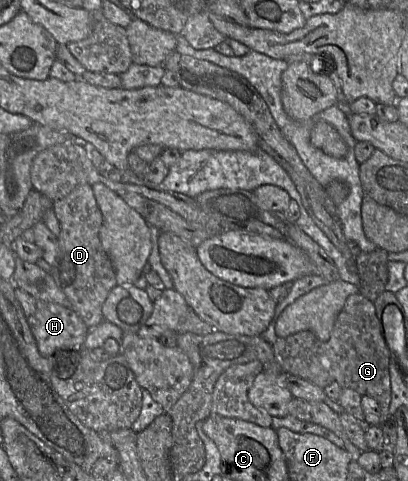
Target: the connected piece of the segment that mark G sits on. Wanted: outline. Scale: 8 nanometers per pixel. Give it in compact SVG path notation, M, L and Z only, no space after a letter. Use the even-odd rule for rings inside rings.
M360 292L352 294L346 299L343 309L338 314L328 341L320 341L309 330L300 331L287 337L278 337L272 344L275 362L283 372L305 379L322 389L337 382L342 388L353 389L361 396L370 396L379 403L381 414L388 415L391 401L389 375L391 353L383 337L381 321L375 312L373 302Z

